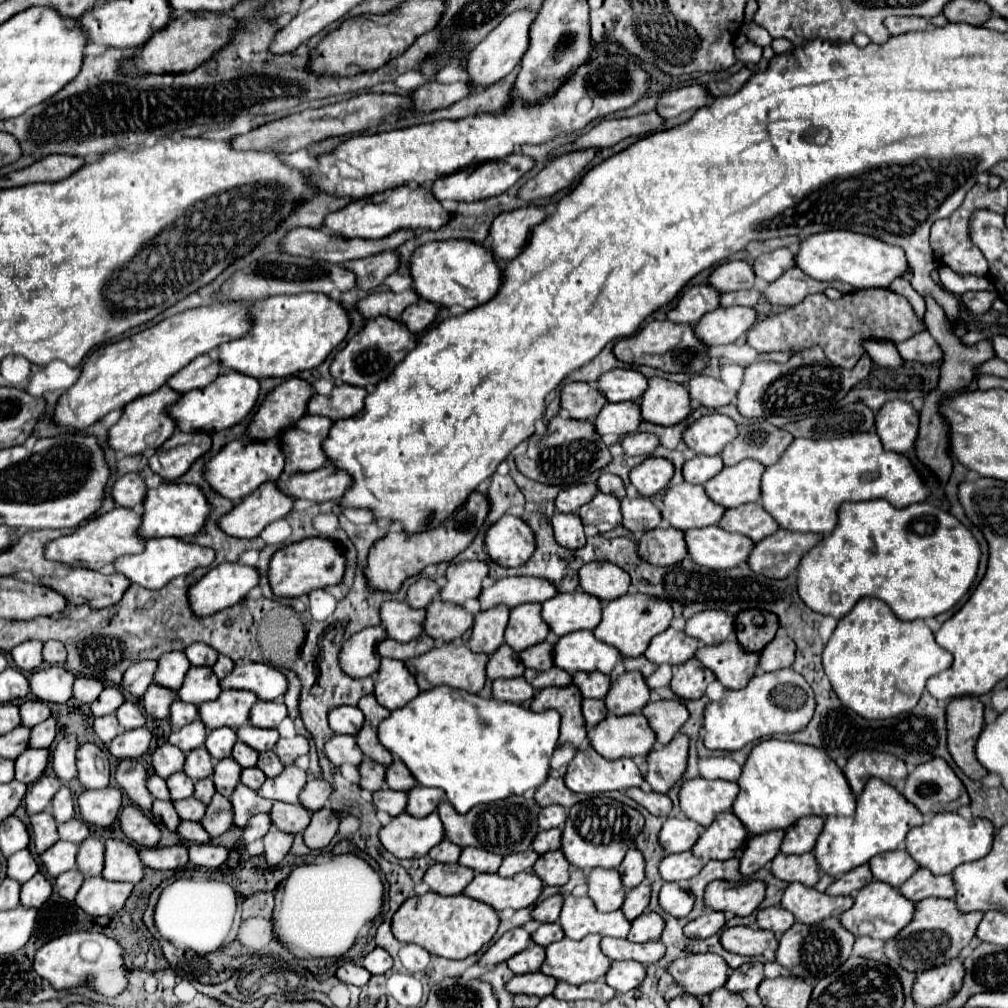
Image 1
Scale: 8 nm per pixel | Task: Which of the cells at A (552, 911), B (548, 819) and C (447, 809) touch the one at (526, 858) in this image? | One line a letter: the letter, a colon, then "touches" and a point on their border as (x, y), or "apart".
A: apart
B: apart
C: touches (517, 852)

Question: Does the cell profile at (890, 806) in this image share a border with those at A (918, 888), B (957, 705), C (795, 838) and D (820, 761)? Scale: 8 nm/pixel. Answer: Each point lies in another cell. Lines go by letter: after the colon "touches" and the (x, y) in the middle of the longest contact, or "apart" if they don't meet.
A: apart
B: apart
C: touches (819, 834)
D: touches (845, 816)

